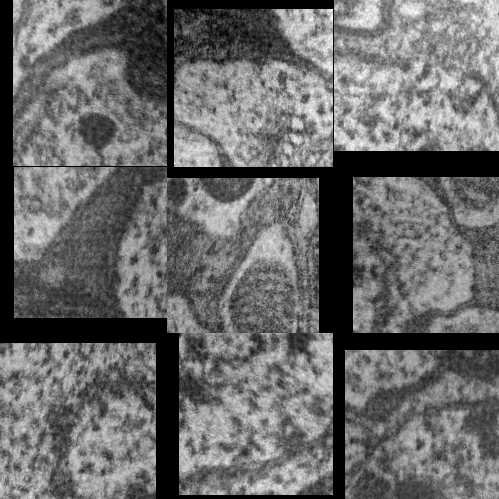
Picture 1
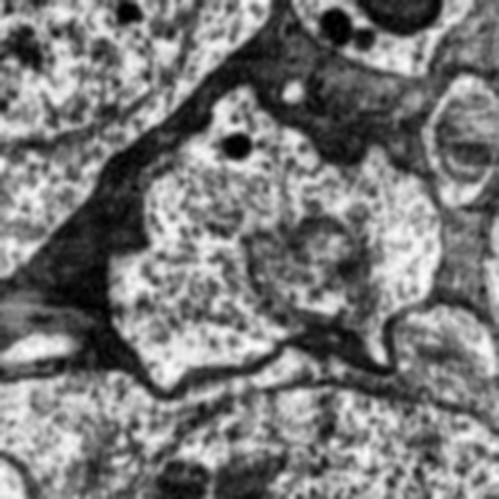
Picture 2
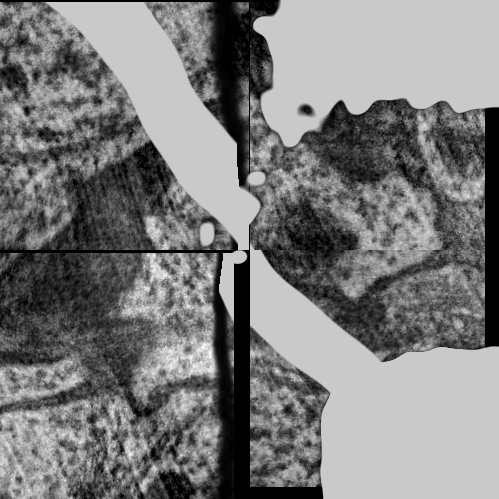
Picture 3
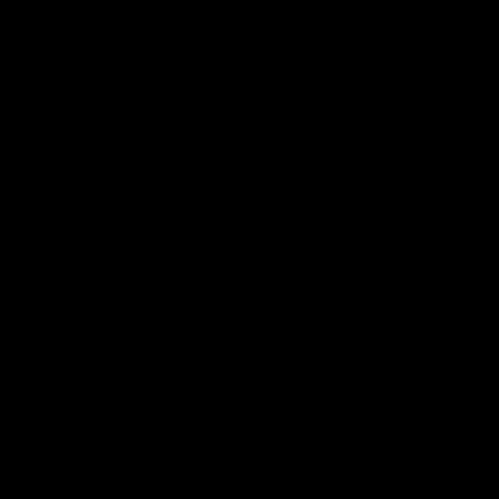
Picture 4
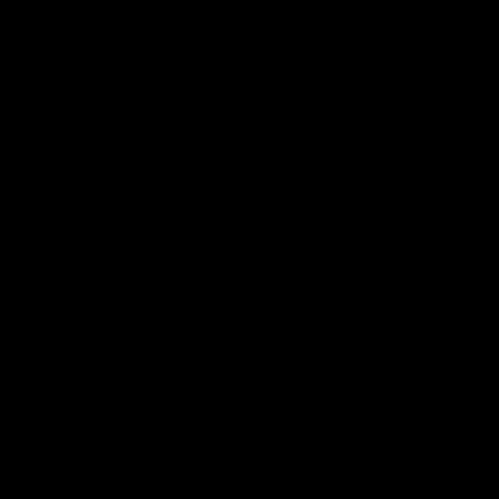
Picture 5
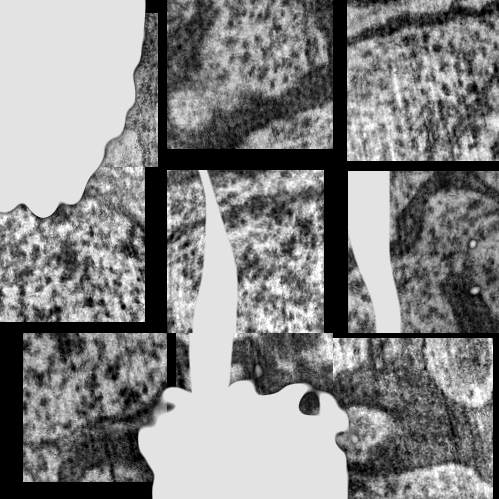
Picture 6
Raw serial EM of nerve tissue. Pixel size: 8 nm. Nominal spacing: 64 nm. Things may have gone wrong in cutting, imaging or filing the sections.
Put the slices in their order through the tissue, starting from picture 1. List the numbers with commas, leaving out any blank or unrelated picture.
1, 2, 3, 6

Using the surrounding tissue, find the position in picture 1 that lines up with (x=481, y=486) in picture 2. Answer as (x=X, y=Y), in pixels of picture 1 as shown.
(x=464, y=146)

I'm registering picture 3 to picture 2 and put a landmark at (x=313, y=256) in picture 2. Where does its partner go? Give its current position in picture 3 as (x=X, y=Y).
(x=286, y=231)

